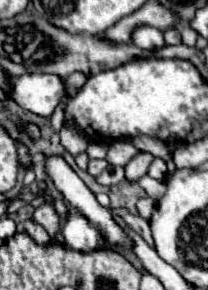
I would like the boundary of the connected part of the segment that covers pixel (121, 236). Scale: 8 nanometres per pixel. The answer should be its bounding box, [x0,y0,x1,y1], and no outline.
[47,157,129,245]

